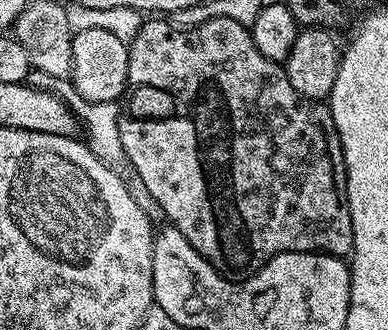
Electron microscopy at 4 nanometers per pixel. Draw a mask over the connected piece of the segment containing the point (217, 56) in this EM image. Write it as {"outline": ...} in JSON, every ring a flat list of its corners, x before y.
{"outline":[[150,17,146,24,139,29,134,35,134,40,129,40,130,56,128,57,128,81,126,82,126,94,120,103,118,113,118,124,120,125,120,141,124,141,124,153,128,153,128,161,132,161,132,165,136,169,136,173,140,173,140,178,148,184,148,189,152,192,152,197,156,197,156,201,160,201,160,209,164,209,167,220,176,230,188,240,194,248,204,256,210,264,225,277,231,281,241,281,255,275,263,265,272,257,276,257,285,251,317,251,323,255,336,255,346,257,353,252,354,249,354,230,352,229,352,217,350,216,350,207,346,203,346,162,344,161,344,153,342,152,342,142,338,136,336,125,332,121,332,113,329,106,322,101,311,101,302,98,296,93,296,89,292,89,292,81,288,81,285,66,281,63,274,63,268,57,264,57,264,53,260,53,260,49,256,49,256,41,252,34,251,28,245,23,237,23,228,17,215,17,214,19,203,19,195,22,193,27,183,27,169,23,166,17]]}

